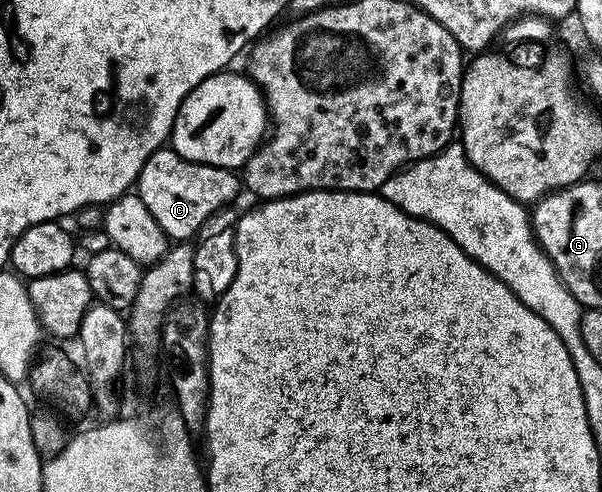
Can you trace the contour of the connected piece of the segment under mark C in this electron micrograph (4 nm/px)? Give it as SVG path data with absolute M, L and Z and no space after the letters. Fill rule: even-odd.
M164 145L154 151L148 161L144 161L144 169L140 169L136 193L140 201L156 217L156 225L164 229L167 240L190 241L198 231L221 207L229 207L240 191L240 179L228 167L213 167L207 163L189 163L184 157L174 152L173 146Z

